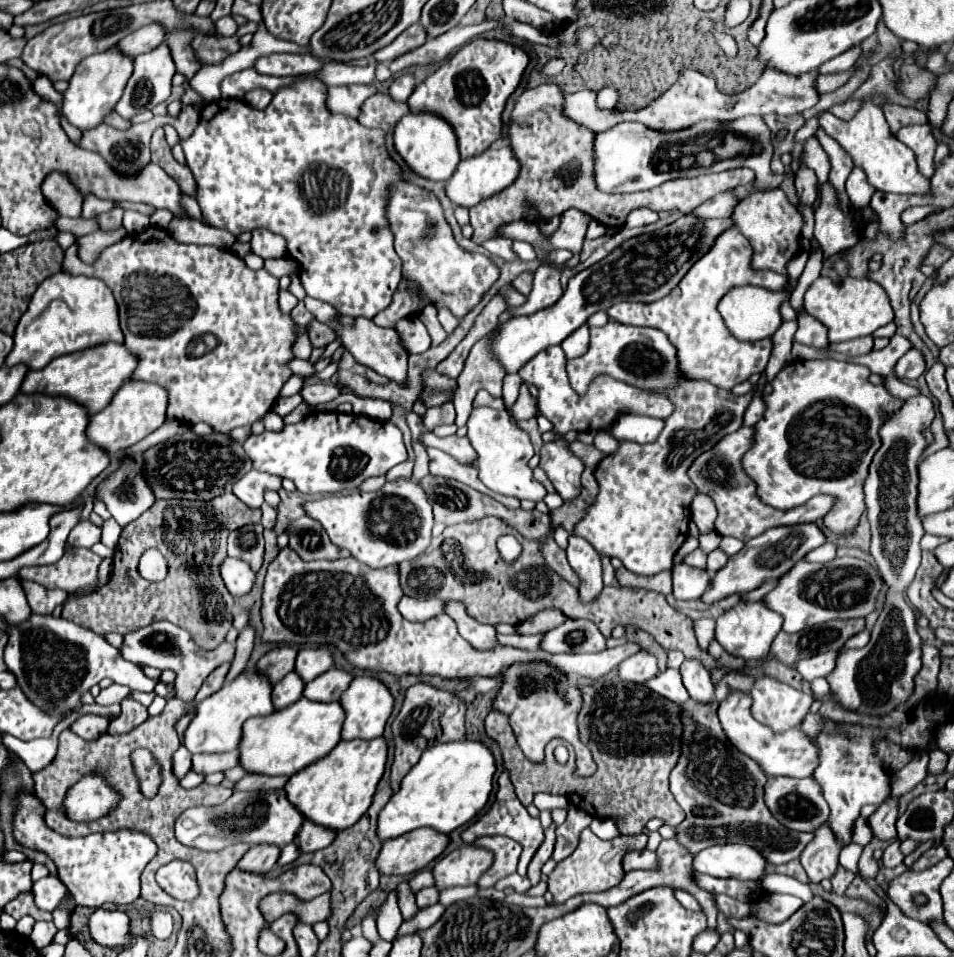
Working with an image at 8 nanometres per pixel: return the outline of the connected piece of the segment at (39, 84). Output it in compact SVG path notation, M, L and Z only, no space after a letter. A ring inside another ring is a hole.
M37 75L37 79L33 81L33 87L37 87L41 97L45 97L49 101L57 101L57 105L61 105L61 93L57 93L53 89L53 83L51 83L51 79L47 75Z

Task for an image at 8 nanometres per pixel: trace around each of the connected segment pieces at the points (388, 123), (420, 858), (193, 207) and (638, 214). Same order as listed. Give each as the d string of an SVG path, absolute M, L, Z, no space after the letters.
M375 93L361 107L359 123L369 129L381 129L385 133L393 131L403 115L409 113L407 103L397 103L389 95Z
M415 829L413 833L405 833L401 837L385 841L375 865L381 875L413 875L423 867L427 867L433 859L437 859L447 847L447 843L449 843L447 835L433 833L433 829Z
M183 193L181 202L184 207L185 212L189 216L199 219L203 224L207 224L206 221L203 219L199 205L194 198Z
M635 209L629 213L625 227L643 227L643 225L651 225L659 219L659 215L651 209Z

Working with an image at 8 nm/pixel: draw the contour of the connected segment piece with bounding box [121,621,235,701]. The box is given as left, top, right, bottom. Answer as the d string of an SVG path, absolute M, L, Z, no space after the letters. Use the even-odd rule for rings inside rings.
M155 621L143 629L137 629L133 633L125 635L123 647L121 647L123 657L127 657L129 661L133 661L135 665L145 663L149 667L157 667L157 669L173 669L177 673L177 693L175 697L181 697L183 701L191 701L203 679L217 669L221 663L231 663L235 657L235 645L231 643L221 643L219 647L215 647L213 651L203 651L199 649L193 639L189 637L189 633L169 621Z

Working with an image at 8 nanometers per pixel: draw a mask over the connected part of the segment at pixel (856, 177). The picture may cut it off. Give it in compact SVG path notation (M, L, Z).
M853 167L845 187L847 187L847 195L849 195L849 199L851 199L855 209L861 209L861 207L869 205L869 199L875 193L875 189L869 185L867 177L863 175L863 171L857 169L857 167Z

